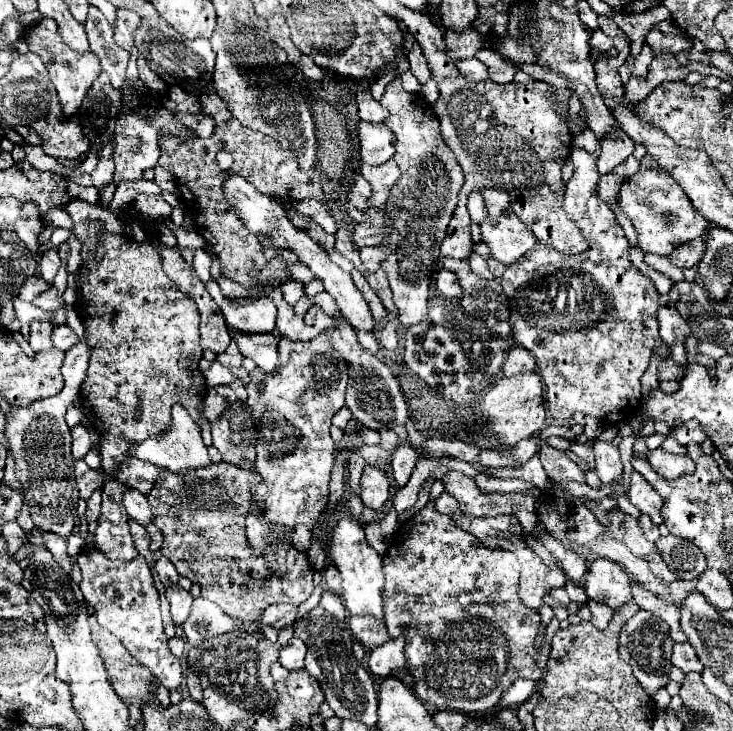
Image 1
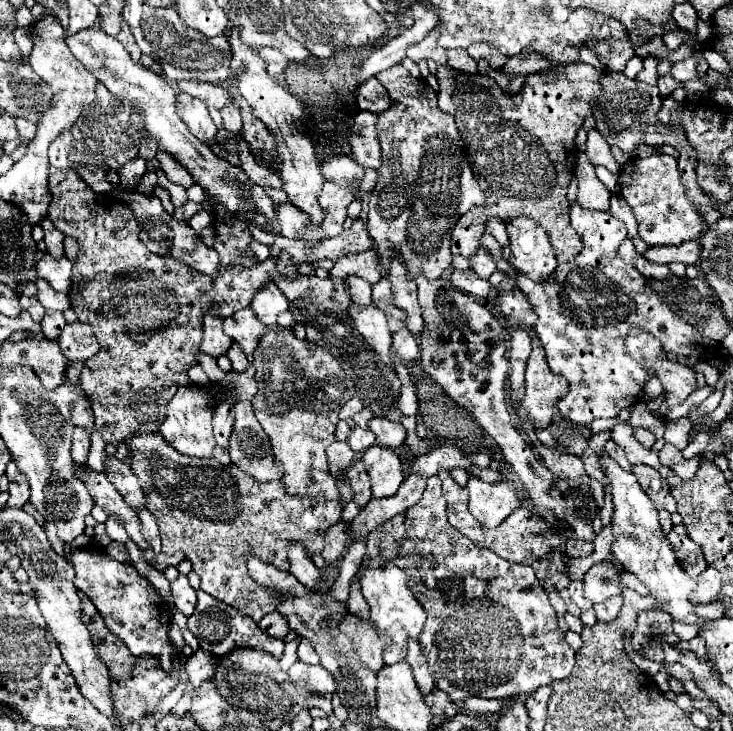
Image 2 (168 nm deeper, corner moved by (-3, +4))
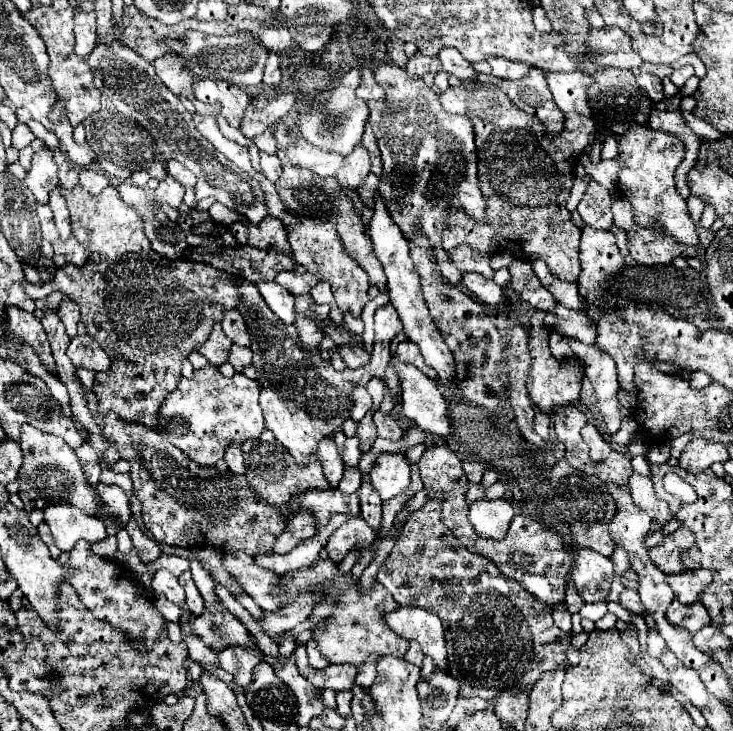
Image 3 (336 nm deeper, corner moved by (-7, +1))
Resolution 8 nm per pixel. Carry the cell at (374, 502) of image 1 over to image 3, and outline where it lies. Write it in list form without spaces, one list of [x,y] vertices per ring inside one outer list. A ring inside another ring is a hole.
[[[384,452],[374,460],[368,480],[382,500],[390,500],[408,488],[410,464],[402,454]]]

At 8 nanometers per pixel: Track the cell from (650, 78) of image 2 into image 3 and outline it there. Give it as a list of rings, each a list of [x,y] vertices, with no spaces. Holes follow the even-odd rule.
[[[640,74],[638,78],[638,86],[654,100],[654,102],[660,102],[664,98],[664,92],[662,92],[662,82],[658,76],[654,74]]]

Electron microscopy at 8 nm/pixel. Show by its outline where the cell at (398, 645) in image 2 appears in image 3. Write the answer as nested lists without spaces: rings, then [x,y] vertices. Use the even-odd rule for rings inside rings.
[[[416,641],[409,642],[409,649],[403,658],[412,664],[417,664],[419,668],[422,667],[424,654]]]

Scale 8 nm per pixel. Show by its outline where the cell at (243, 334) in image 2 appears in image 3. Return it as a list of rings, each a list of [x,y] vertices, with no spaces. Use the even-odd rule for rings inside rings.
[[[230,310],[228,314],[224,314],[222,328],[224,328],[224,334],[226,334],[234,344],[250,346],[250,334],[248,334],[246,322],[244,322],[244,318],[242,318],[242,314],[240,314],[238,310]]]

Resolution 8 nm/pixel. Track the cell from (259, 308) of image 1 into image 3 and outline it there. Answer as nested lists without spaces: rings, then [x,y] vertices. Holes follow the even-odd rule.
[[[262,280],[256,284],[262,298],[266,300],[268,308],[286,324],[292,324],[294,322],[294,296],[282,288],[280,284],[276,282],[268,282],[268,280]]]

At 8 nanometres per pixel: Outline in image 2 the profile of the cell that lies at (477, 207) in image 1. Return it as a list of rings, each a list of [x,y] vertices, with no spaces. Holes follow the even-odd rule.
[[[488,219],[486,231],[490,235],[494,235],[500,241],[502,247],[508,247],[510,245],[510,235],[508,235],[508,231],[506,231],[506,227],[504,227],[504,223],[500,219]]]

